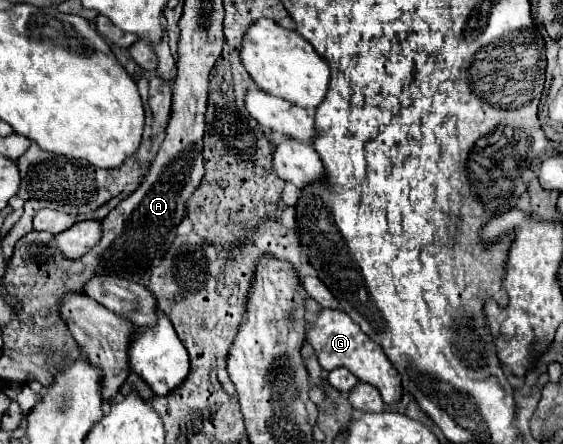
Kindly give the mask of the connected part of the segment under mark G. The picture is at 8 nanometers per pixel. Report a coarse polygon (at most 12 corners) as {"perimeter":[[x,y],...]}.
{"perimeter":[[322,308],[306,324],[322,370],[348,368],[386,404],[400,372],[346,312]]}

